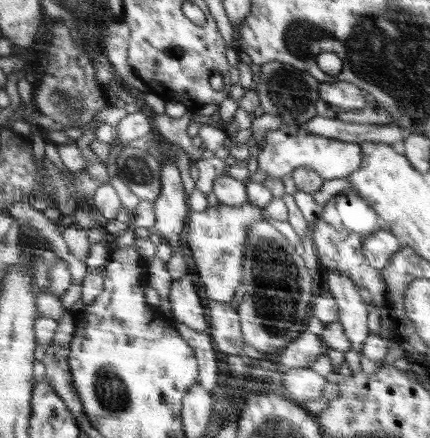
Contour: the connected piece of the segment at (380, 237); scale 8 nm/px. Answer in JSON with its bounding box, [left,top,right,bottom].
[364,230,404,270]

